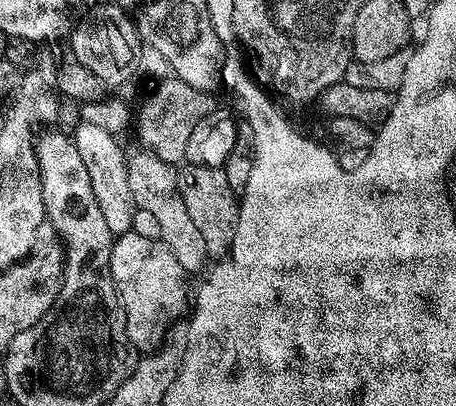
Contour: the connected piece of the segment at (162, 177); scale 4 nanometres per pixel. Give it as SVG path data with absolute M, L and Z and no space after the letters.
M147 152L139 153L133 158L131 155L126 162L132 198L135 199L137 207L154 212L161 228L161 243L167 246L169 254L176 257L176 262L182 264L184 271L189 275L198 273L200 269L203 271L210 262L208 241L202 236L198 224L194 224L194 220L190 218L190 212L186 208L180 189L177 171L172 171L175 170L173 163L158 160L158 156Z

